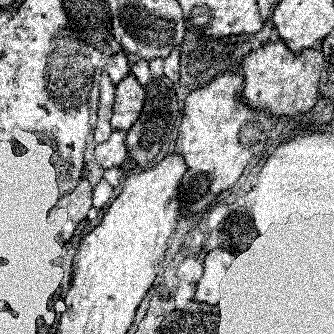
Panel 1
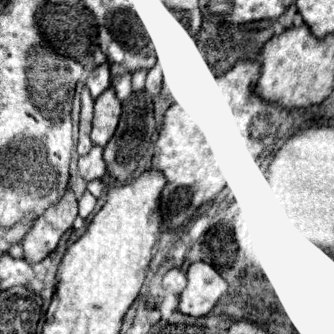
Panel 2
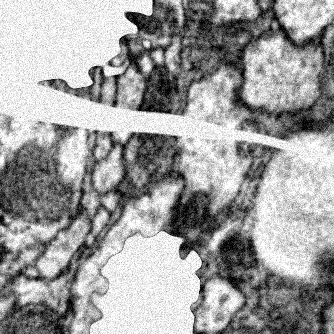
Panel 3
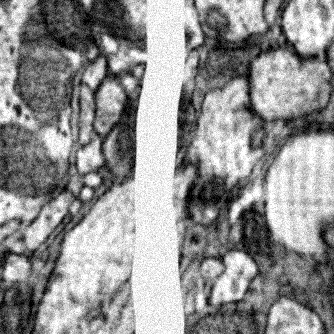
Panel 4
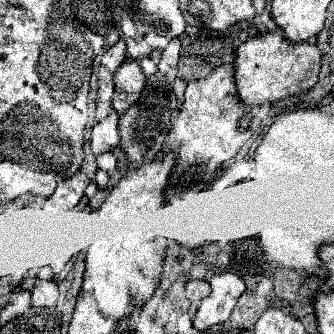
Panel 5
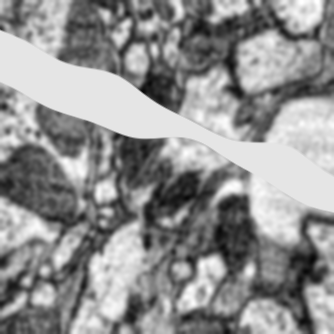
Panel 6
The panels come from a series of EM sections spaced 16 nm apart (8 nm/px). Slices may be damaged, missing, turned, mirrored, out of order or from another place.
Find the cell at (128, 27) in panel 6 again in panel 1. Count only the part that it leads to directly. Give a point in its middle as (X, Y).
(119, 66)

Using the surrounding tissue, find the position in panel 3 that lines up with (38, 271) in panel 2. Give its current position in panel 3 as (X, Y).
(53, 288)

